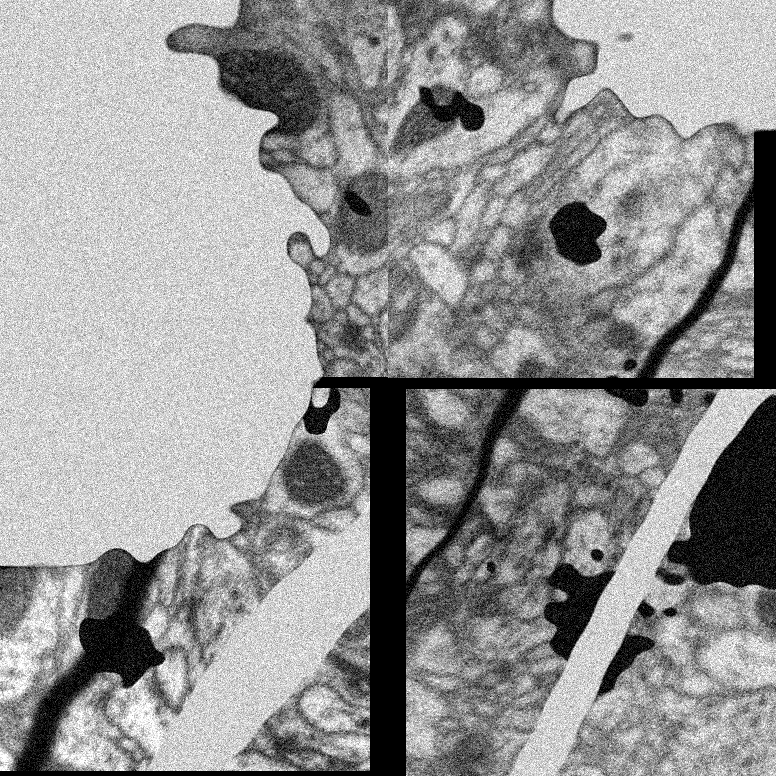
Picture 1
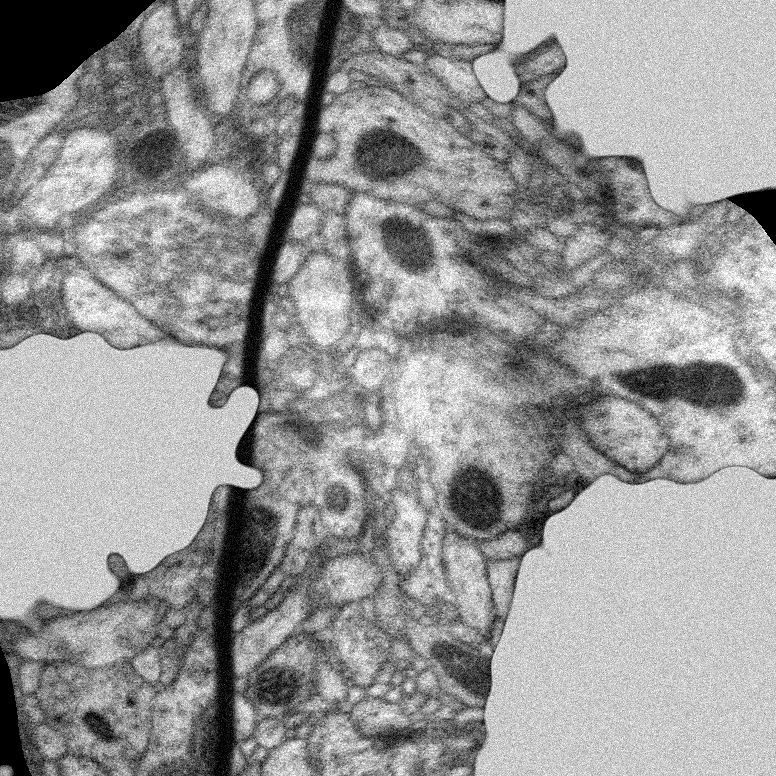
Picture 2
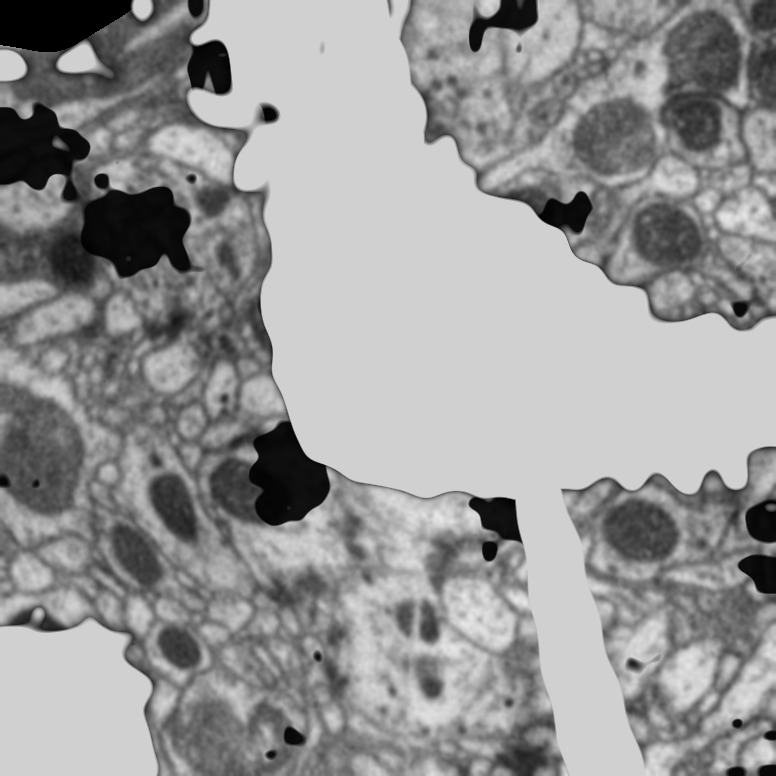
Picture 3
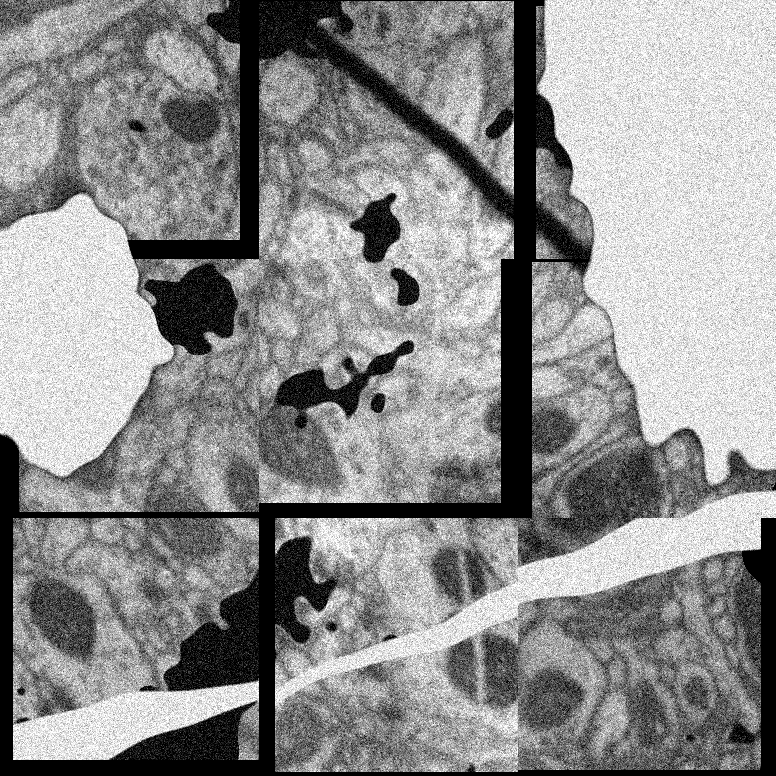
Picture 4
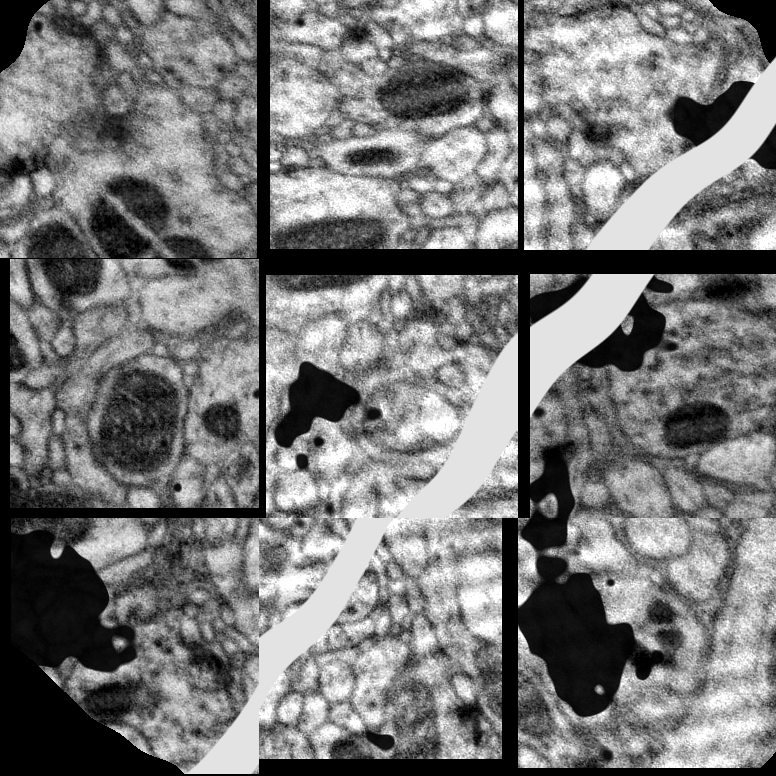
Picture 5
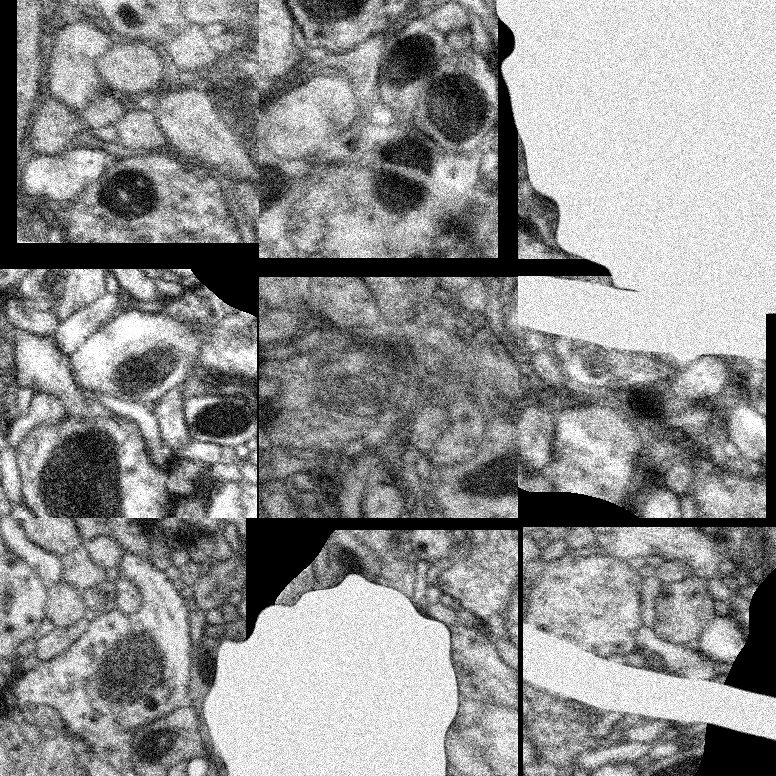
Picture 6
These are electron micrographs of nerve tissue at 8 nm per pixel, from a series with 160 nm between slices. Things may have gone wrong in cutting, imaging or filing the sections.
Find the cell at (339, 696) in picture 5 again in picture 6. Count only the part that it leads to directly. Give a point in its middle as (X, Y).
(64, 604)

